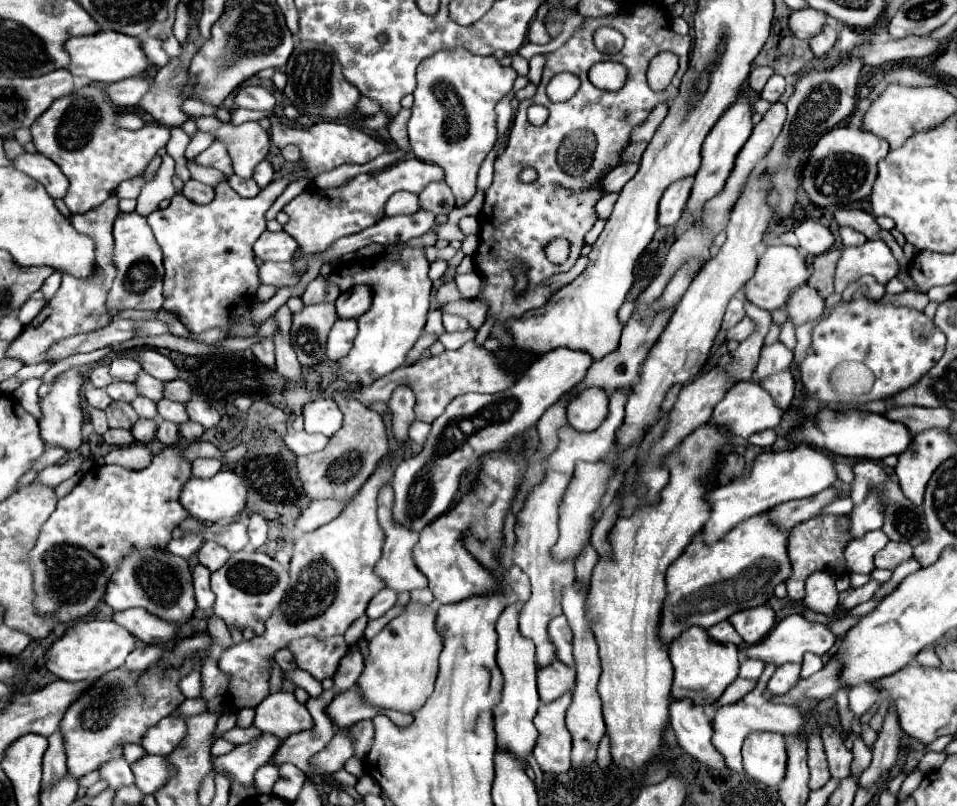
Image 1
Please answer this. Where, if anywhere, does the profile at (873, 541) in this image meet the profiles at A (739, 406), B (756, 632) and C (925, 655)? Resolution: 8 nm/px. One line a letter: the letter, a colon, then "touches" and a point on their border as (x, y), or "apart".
A: apart
B: apart
C: apart

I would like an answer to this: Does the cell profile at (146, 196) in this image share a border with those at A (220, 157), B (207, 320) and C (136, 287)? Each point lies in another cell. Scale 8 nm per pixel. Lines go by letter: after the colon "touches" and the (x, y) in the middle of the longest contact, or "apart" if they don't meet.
A: apart
B: touches (152, 212)
C: touches (140, 214)

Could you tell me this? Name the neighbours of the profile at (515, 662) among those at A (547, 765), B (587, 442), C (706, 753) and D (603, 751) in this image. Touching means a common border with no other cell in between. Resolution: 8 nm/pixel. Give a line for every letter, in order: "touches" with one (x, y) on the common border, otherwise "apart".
A: touches (535, 728)
B: touches (527, 637)
C: apart
D: apart

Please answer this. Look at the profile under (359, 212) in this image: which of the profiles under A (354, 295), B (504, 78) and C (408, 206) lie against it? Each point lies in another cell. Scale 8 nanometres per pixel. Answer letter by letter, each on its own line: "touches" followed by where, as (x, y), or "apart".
A: apart
B: touches (432, 163)
C: touches (394, 193)

